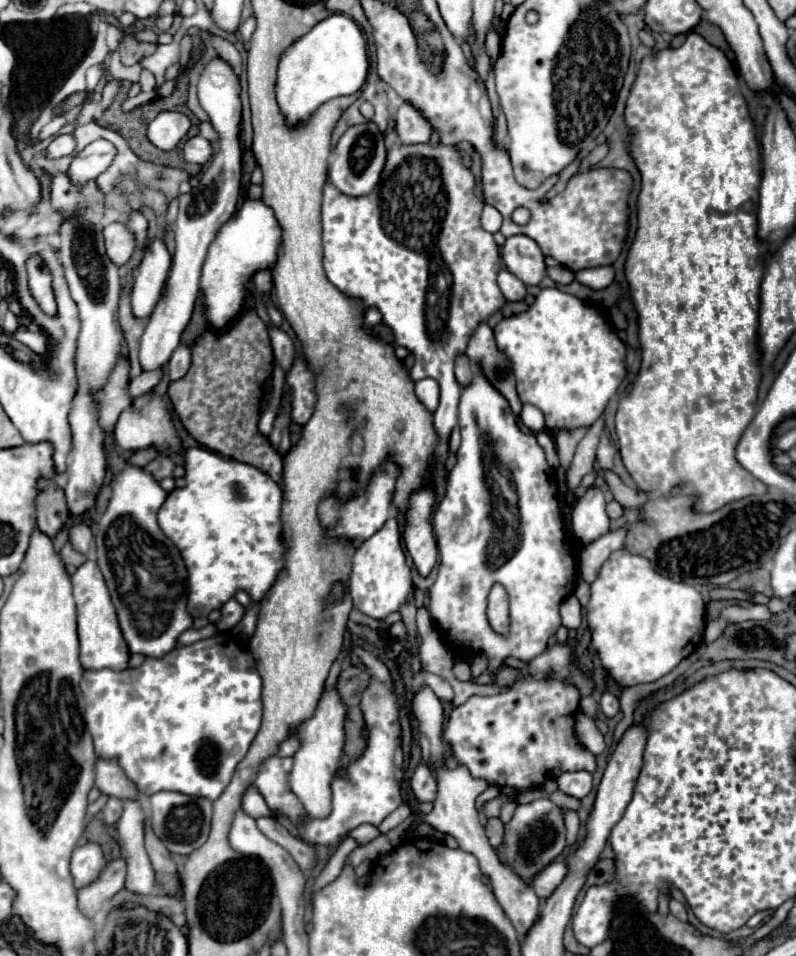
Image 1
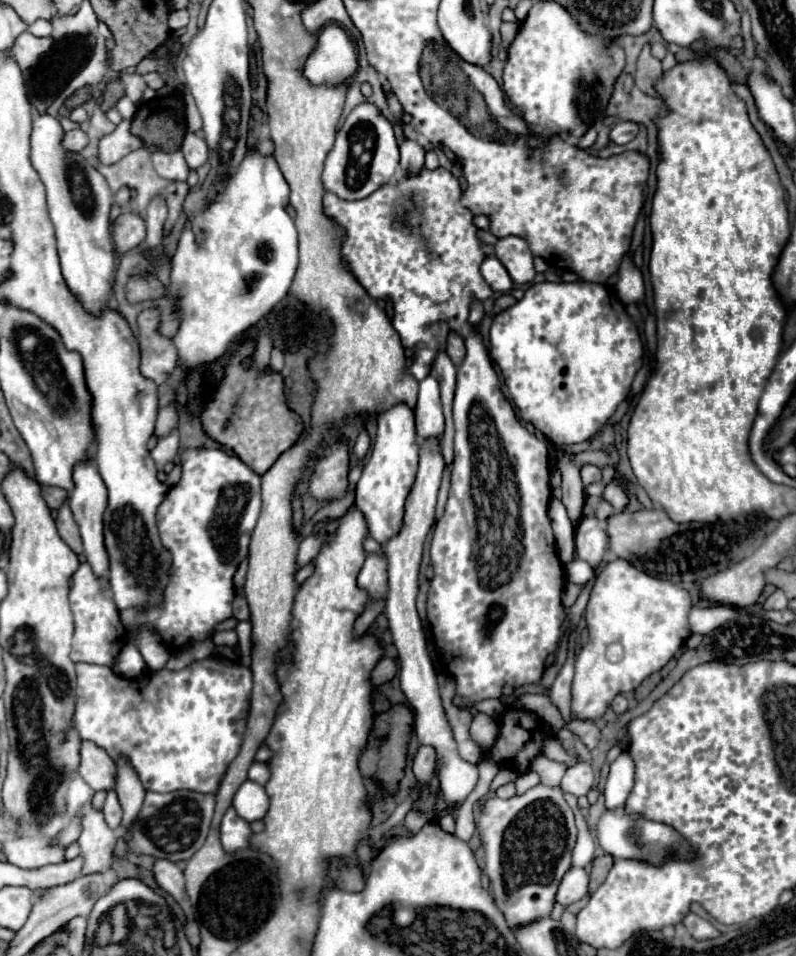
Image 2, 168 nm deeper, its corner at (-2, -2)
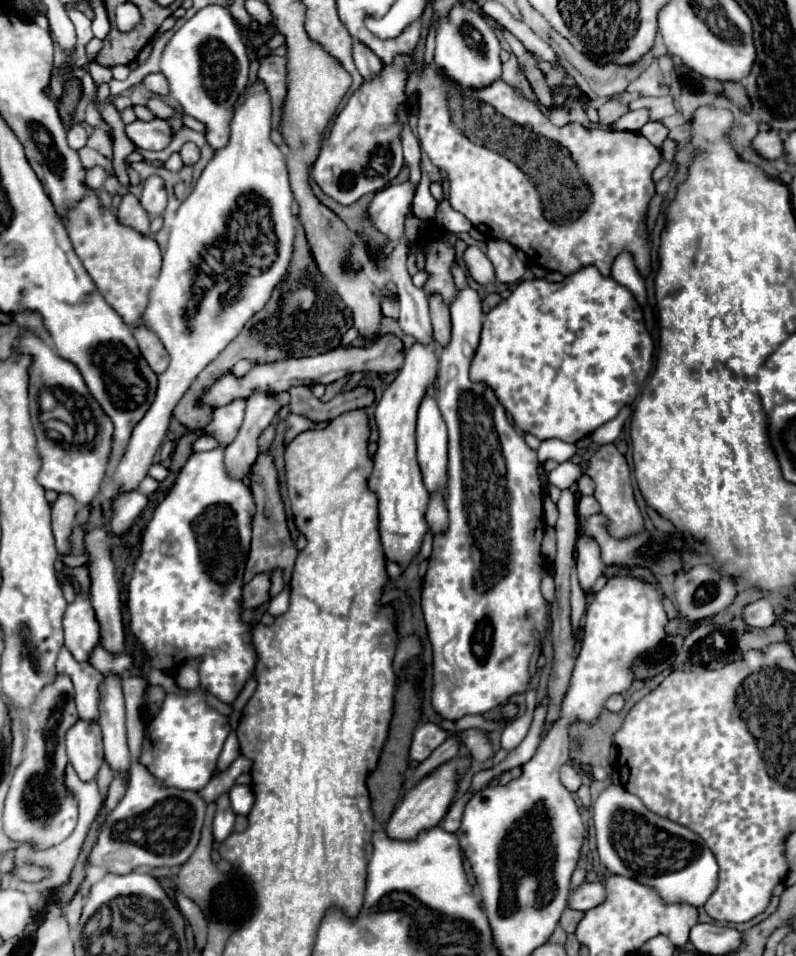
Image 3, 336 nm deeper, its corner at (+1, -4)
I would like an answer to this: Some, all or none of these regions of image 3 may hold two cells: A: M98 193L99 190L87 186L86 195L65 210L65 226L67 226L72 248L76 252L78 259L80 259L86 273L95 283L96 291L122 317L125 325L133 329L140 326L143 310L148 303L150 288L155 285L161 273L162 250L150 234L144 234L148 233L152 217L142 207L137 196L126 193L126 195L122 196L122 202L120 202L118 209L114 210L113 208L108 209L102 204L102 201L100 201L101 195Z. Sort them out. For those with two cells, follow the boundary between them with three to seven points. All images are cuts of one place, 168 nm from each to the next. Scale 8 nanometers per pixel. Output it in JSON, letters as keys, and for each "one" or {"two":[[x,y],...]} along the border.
{"A":{"two":[[116,210],[116,215],[120,221],[130,224],[143,233]]}}

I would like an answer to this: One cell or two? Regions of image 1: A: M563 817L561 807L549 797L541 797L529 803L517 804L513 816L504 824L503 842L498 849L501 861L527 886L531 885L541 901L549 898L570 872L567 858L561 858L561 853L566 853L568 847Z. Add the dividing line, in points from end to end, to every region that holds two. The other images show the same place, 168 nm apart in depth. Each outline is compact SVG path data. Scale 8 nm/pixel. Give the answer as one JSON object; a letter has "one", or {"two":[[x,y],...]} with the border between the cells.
{"A":{"two":[[561,858],[554,859],[548,864],[532,881],[531,885]]}}

